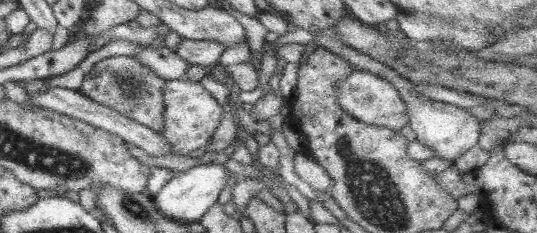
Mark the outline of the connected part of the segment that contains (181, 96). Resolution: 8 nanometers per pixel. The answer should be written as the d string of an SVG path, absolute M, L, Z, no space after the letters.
M170 79L163 85L163 100L165 116L160 135L166 139L172 154L186 156L198 148L206 147L218 128L223 112L210 92L200 82Z

